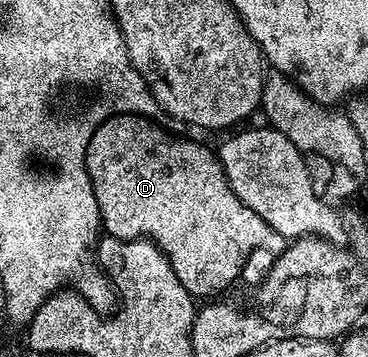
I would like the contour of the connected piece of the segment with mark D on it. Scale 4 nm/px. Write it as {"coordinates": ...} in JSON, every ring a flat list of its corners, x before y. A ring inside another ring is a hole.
{"coordinates":[[115,113,109,114,94,129,94,133,90,137,90,141,86,145,86,169,88,176,92,182,94,189,94,197,98,201,98,209,100,210,100,221,103,230,107,232,113,239,121,241,131,241,133,239,147,239,148,242,156,244,156,248,167,257,170,265,174,269,174,273,178,277,178,281,182,281,182,285,186,285,186,289,193,297,199,295,212,295,215,291,224,291,240,274,244,271,244,266,248,263,248,258,255,253,259,247,268,247,269,256,275,257,283,253,286,241,274,229,270,229,270,225,266,225,266,221,262,221,262,217,258,217,258,213,254,213,254,209,250,209,242,201,238,201,238,197,234,193,234,189,230,189,230,181,224,172,224,166,220,164,219,154,215,150,212,151,208,147,203,147,200,143,195,143,192,139,175,139,168,131,163,131,151,118,145,117,139,113]]}

